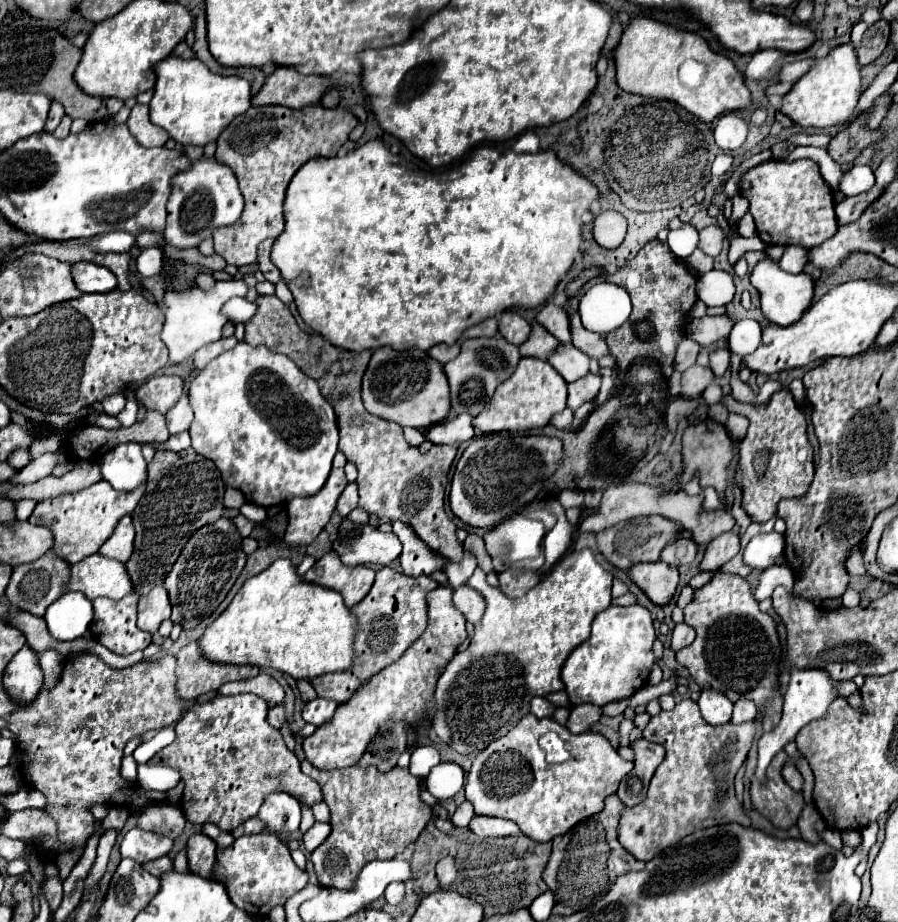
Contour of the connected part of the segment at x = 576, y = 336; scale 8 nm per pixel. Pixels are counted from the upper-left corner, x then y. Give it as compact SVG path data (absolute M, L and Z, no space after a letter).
M578 313L570 315L570 329L572 329L572 345L578 347L588 357L600 359L604 355L610 355L610 349L608 349L606 341L602 341L602 337L598 333L592 333L592 331L584 329Z

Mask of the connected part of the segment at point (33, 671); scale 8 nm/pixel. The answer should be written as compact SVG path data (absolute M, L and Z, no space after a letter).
M24 645L4 671L4 689L16 705L28 705L34 701L42 687L42 669L36 653Z

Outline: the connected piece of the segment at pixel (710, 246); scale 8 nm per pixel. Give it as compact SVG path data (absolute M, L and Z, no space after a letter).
M704 227L700 229L700 243L698 245L704 245L704 253L710 255L710 257L716 257L722 249L722 239L724 239L724 233L720 227Z

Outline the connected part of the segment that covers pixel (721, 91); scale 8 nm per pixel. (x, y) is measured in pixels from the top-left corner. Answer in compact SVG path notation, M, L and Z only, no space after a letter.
M650 17L632 19L622 33L614 59L620 89L650 99L670 99L704 123L752 105L742 73L726 55L714 53L700 35L674 29Z

